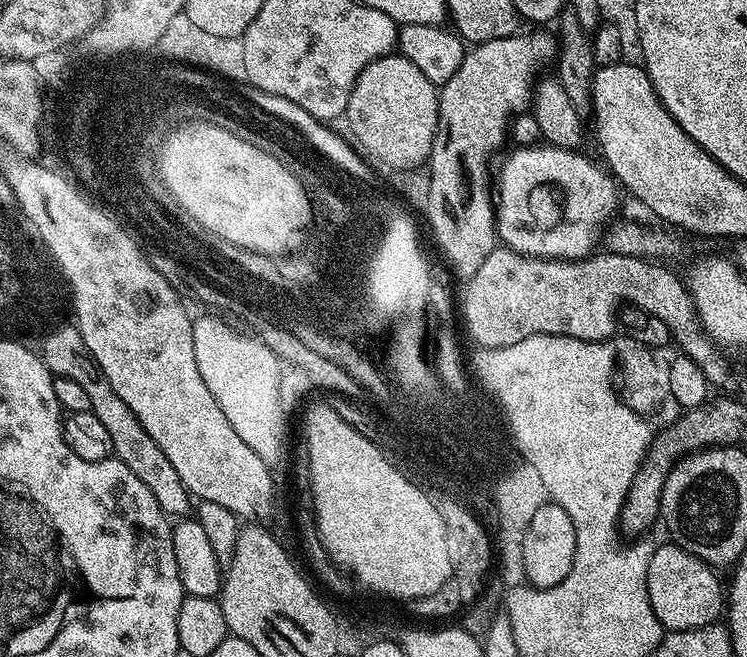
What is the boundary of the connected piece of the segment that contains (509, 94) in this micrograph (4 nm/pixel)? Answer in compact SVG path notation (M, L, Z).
M528 31L532 32L525 36L517 34L471 45L464 53L462 66L454 70L454 78L447 80L439 89L438 126L432 143L432 155L428 157L426 165L428 188L438 192L439 198L428 206L428 224L432 227L435 245L445 244L448 250L456 254L459 267L466 269L466 282L473 278L482 262L486 262L486 258L498 246L494 176L491 171L488 173L488 163L492 155L503 146L504 138L506 142L510 121L533 103L534 89L544 64L551 65L558 56L558 40L551 31Z

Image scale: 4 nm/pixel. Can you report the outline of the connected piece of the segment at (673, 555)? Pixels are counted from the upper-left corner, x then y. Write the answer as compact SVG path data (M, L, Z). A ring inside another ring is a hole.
M667 543L661 548L660 545L653 547L650 566L646 570L646 590L658 622L669 632L715 625L726 608L726 588L716 577L717 569L679 544Z

